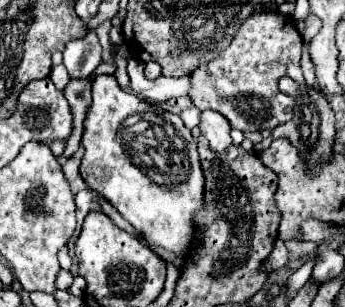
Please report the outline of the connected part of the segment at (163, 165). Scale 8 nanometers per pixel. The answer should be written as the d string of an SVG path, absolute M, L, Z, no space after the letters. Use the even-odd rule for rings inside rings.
M99 75L93 81L93 97L87 107L81 145L85 153L81 157L79 173L87 187L107 199L121 213L121 217L127 219L137 229L137 233L145 237L147 243L159 245L167 251L173 251L175 255L183 255L185 243L191 243L193 239L193 213L203 207L205 185L197 155L197 143L183 121L177 115L147 103L135 93L123 91L117 85L115 77ZM139 119L149 121L149 127L145 131L139 131Z

